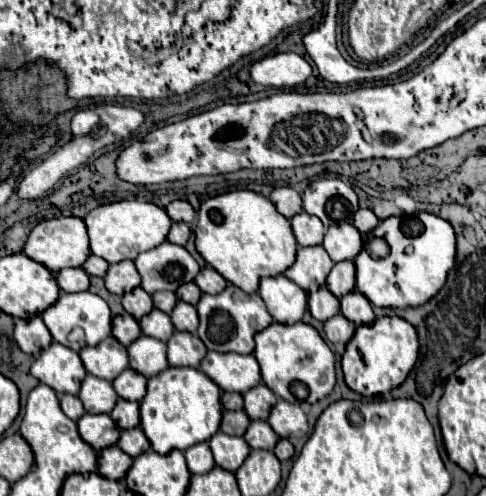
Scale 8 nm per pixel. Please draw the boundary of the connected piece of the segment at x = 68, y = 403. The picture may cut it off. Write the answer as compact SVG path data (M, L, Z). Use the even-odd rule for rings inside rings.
M63 394L63 396L61 396L61 408L63 408L63 412L65 412L67 416L71 416L71 420L75 420L75 422L85 414L85 408L83 408L81 400L79 400L77 396L73 396L73 394Z

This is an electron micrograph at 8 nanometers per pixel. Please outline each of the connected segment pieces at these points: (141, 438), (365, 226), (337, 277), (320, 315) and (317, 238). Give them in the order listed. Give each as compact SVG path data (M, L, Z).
M137 426L137 428L131 428L131 430L121 430L121 438L117 442L117 446L127 452L131 458L151 450L151 444L147 440L147 436L143 434L143 430Z
M359 210L353 216L353 224L355 224L355 228L361 234L367 234L367 232L371 232L379 224L379 220L377 220L377 216L371 210Z
M337 262L327 276L327 288L337 296L345 296L355 290L355 264L353 262Z
M323 286L317 292L309 294L309 312L315 320L329 320L339 314L339 300Z
M299 212L291 218L293 234L301 246L319 246L323 242L325 228L317 216L309 216L305 212Z

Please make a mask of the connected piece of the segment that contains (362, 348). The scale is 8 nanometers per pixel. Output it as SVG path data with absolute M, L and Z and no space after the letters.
M399 316L377 318L371 324L357 326L353 338L347 344L343 354L343 374L347 386L361 396L385 394L403 384L407 374L413 370L415 360L419 358L419 338L415 328Z

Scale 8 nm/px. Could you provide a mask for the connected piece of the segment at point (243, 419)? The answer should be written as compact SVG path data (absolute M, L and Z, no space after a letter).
M237 410L237 412L223 412L223 420L221 420L221 430L225 434L231 434L231 436L243 436L243 432L247 430L249 426L249 416L243 412L243 410Z

